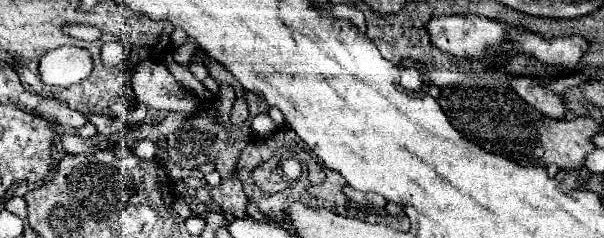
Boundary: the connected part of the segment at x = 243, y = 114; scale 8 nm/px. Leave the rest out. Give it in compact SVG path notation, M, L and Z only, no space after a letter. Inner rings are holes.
M237 90L236 103L234 103L232 113L230 113L230 117L232 117L232 125L242 125L242 123L248 119L248 116L248 105L246 105L246 101L244 101L242 92Z

